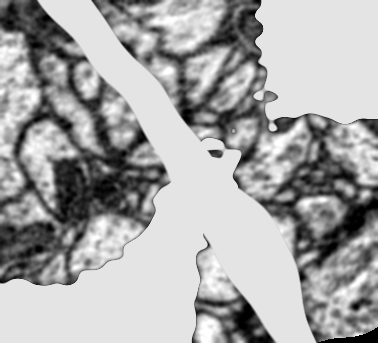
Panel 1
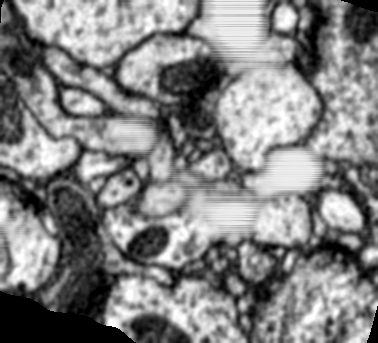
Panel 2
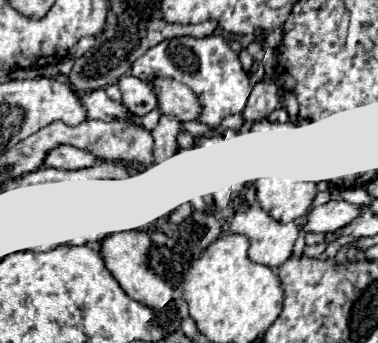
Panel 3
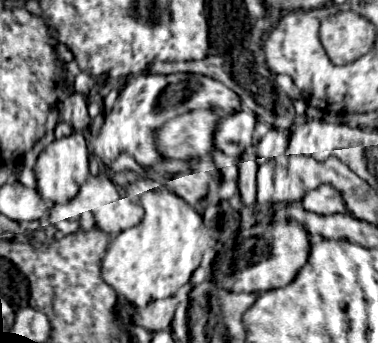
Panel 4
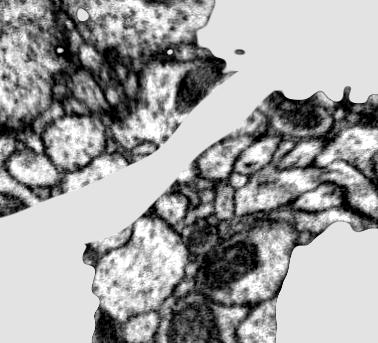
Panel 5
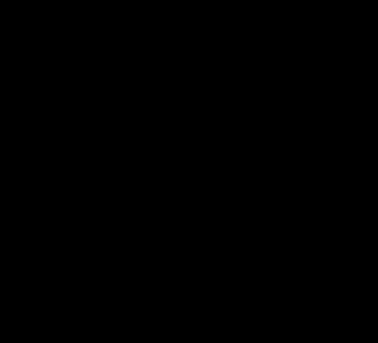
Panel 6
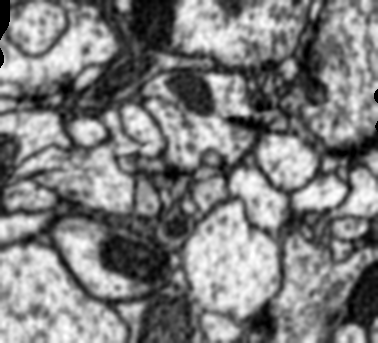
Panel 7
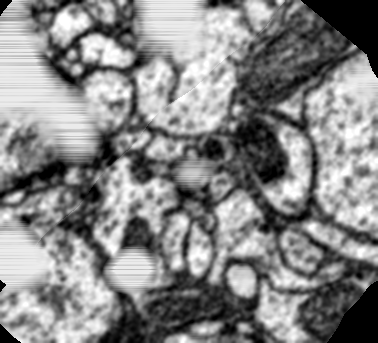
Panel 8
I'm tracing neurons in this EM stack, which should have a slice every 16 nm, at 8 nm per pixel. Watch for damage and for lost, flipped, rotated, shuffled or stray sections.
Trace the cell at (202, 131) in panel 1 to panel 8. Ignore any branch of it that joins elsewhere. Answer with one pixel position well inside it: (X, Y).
(222, 184)

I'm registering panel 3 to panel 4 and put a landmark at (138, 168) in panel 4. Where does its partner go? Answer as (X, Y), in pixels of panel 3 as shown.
(219, 129)

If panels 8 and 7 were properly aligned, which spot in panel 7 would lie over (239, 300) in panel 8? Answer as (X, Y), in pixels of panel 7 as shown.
(75, 115)

